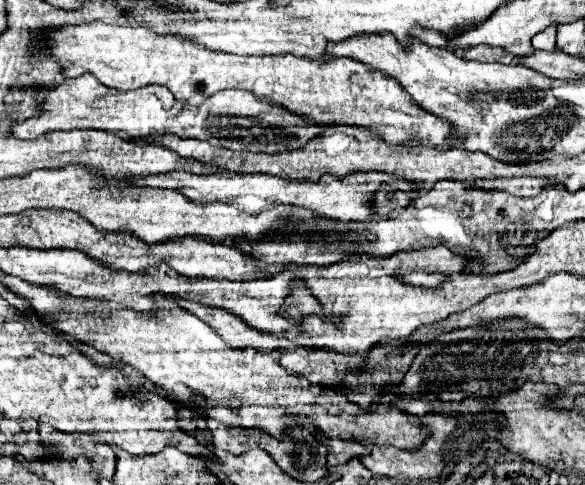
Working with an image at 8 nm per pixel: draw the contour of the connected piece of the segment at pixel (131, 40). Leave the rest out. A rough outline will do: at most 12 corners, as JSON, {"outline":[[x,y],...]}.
{"outline":[[144,25],[48,35],[66,77],[246,89],[388,143],[460,143],[396,79],[354,59],[240,57]]}

